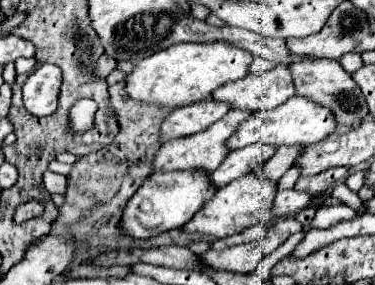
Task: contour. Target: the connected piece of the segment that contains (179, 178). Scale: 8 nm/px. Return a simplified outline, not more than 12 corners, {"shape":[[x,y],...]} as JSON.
{"shape":[[207,171],[149,175],[119,231],[149,239],[183,227],[215,195]]}

